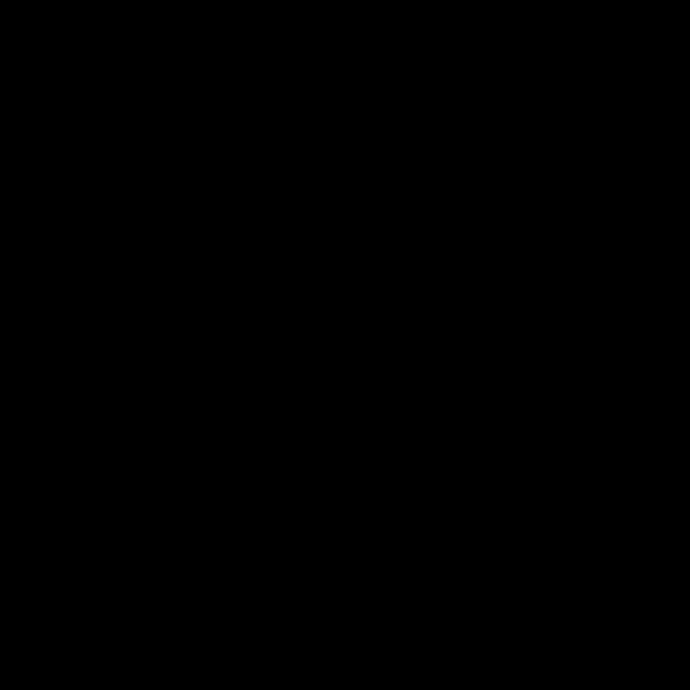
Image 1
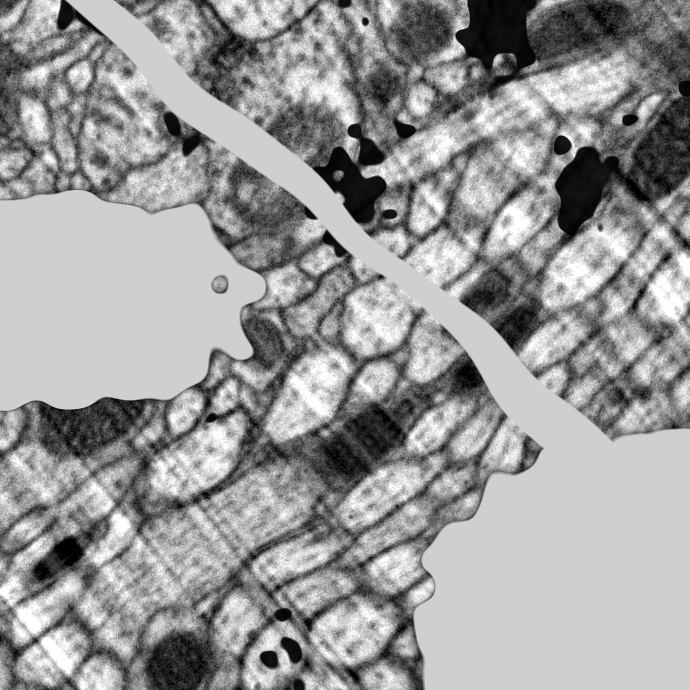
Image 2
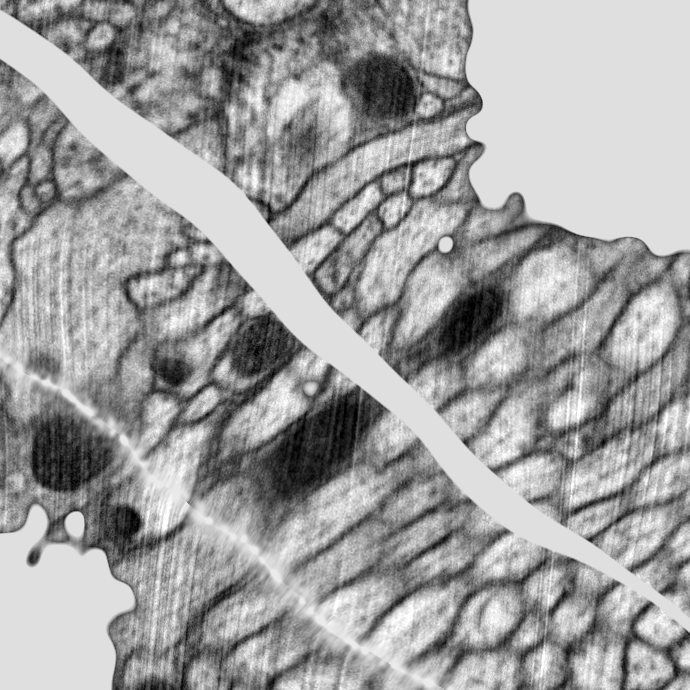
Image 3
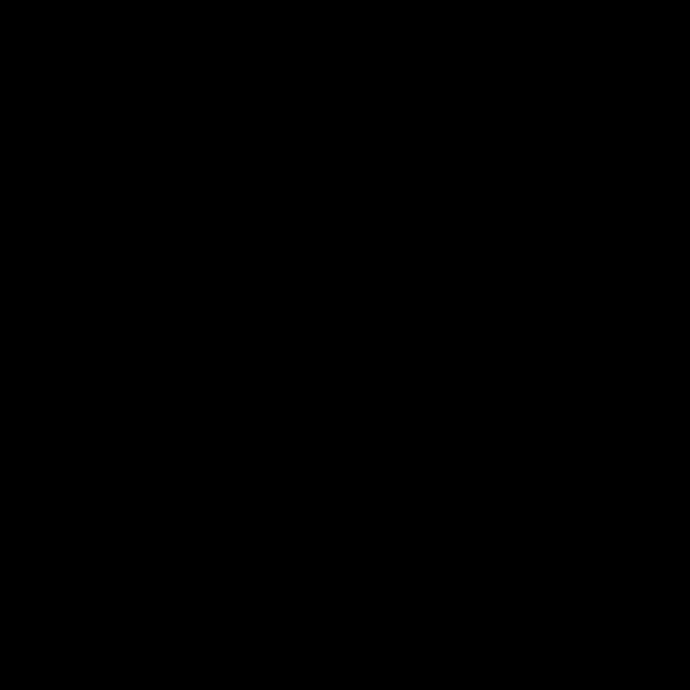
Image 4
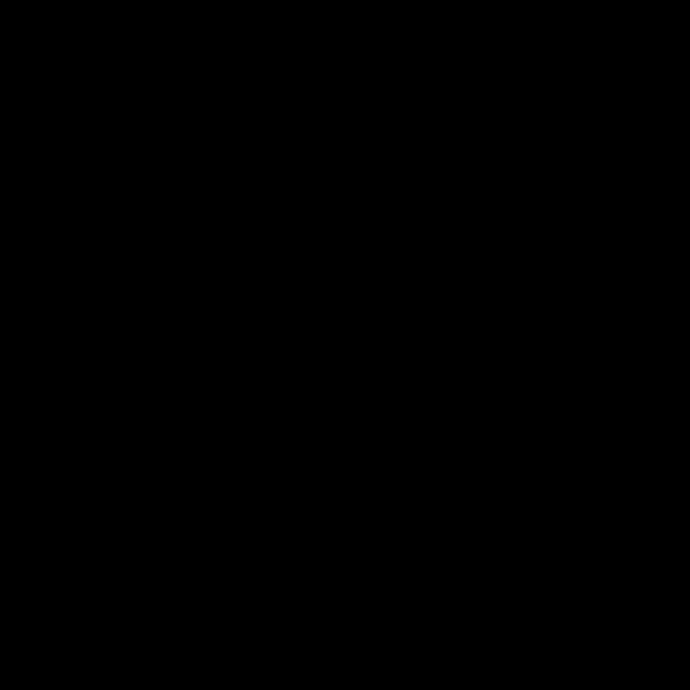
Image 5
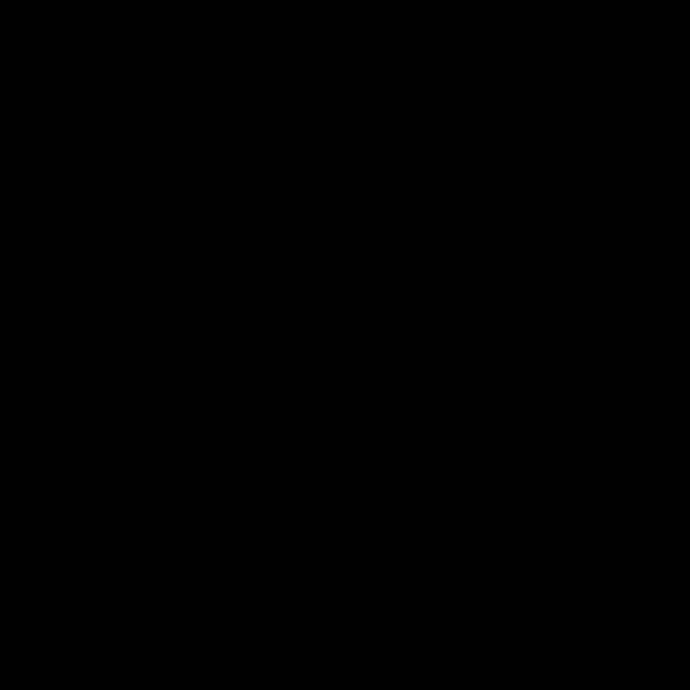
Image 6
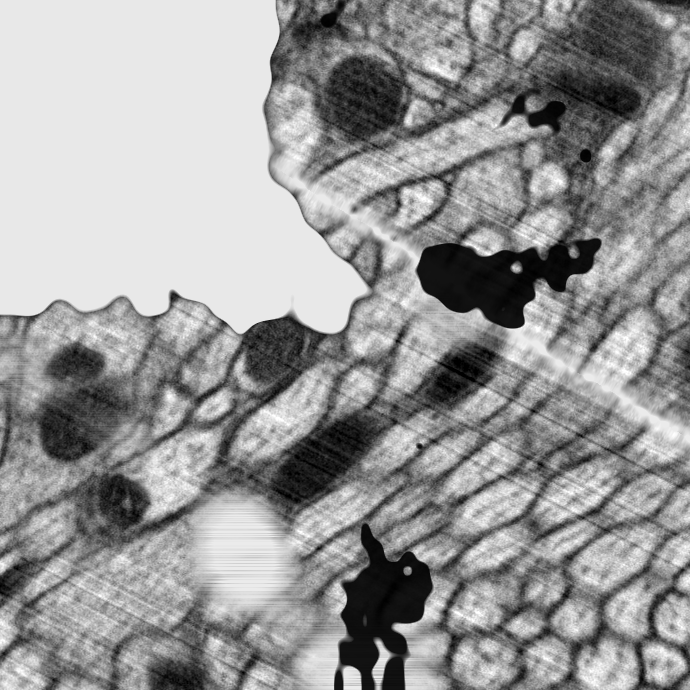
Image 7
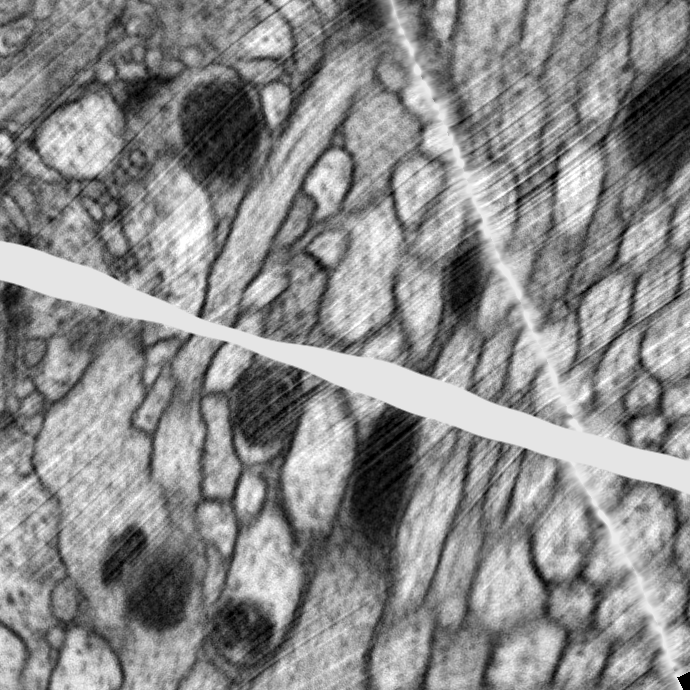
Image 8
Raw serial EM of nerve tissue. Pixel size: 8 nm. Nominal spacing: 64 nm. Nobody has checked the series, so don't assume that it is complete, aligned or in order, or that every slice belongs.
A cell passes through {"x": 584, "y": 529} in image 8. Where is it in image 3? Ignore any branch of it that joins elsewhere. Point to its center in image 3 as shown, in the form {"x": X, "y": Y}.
{"x": 424, "y": 622}

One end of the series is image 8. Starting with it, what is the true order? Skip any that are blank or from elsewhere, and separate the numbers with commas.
8, 7, 3, 2

